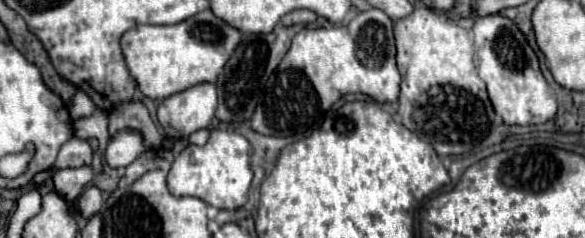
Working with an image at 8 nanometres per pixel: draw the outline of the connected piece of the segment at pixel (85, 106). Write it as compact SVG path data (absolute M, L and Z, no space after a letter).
M78 91L74 95L68 111L70 111L72 121L78 121L78 119L84 119L84 117L90 117L96 111L96 105L90 101L90 97L84 91Z

